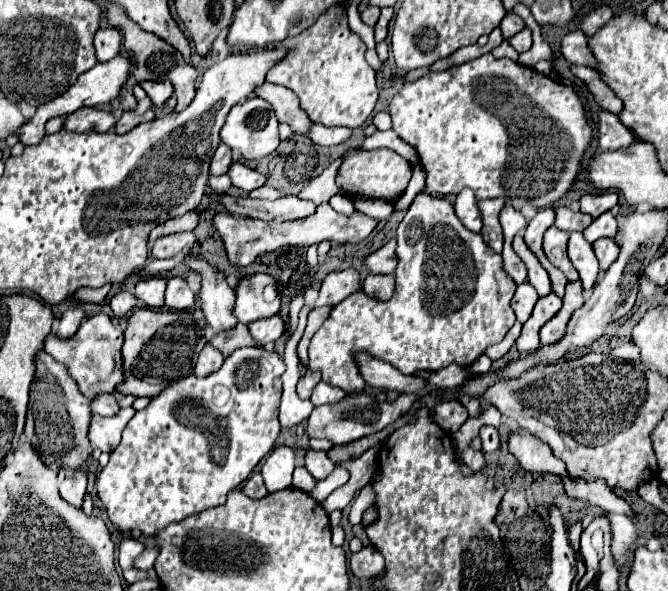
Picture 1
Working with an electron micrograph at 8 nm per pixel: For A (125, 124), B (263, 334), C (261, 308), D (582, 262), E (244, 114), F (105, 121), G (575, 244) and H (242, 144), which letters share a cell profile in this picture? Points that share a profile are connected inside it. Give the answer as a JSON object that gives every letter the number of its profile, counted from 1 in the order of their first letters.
{"A":1,"B":2,"C":3,"D":4,"E":5,"F":6,"G":4,"H":5}

